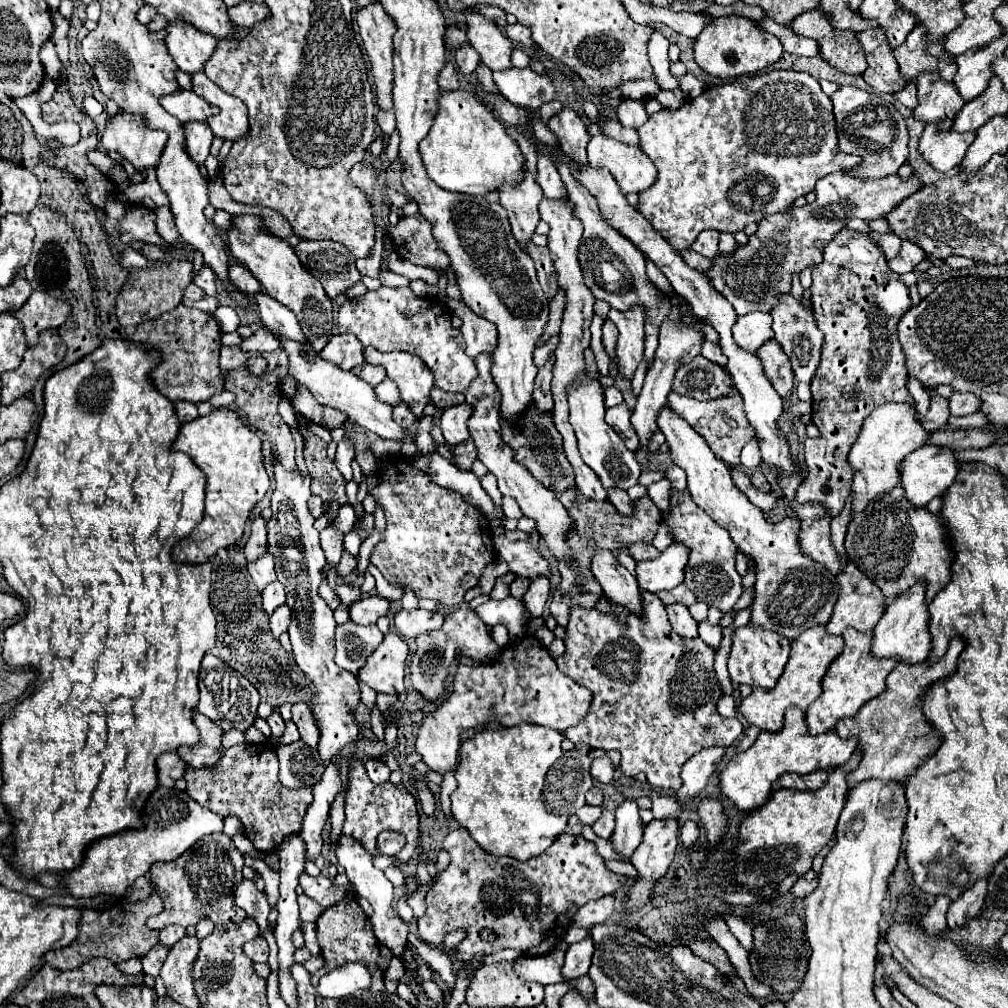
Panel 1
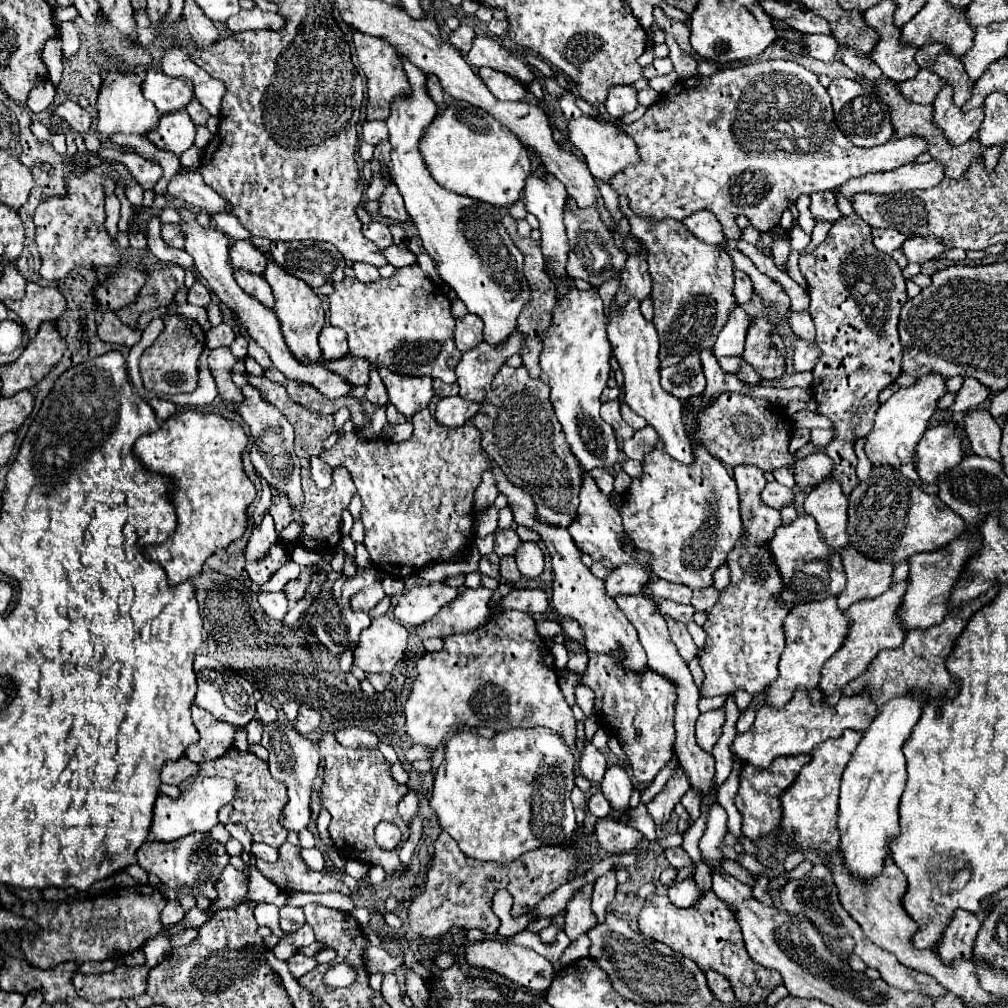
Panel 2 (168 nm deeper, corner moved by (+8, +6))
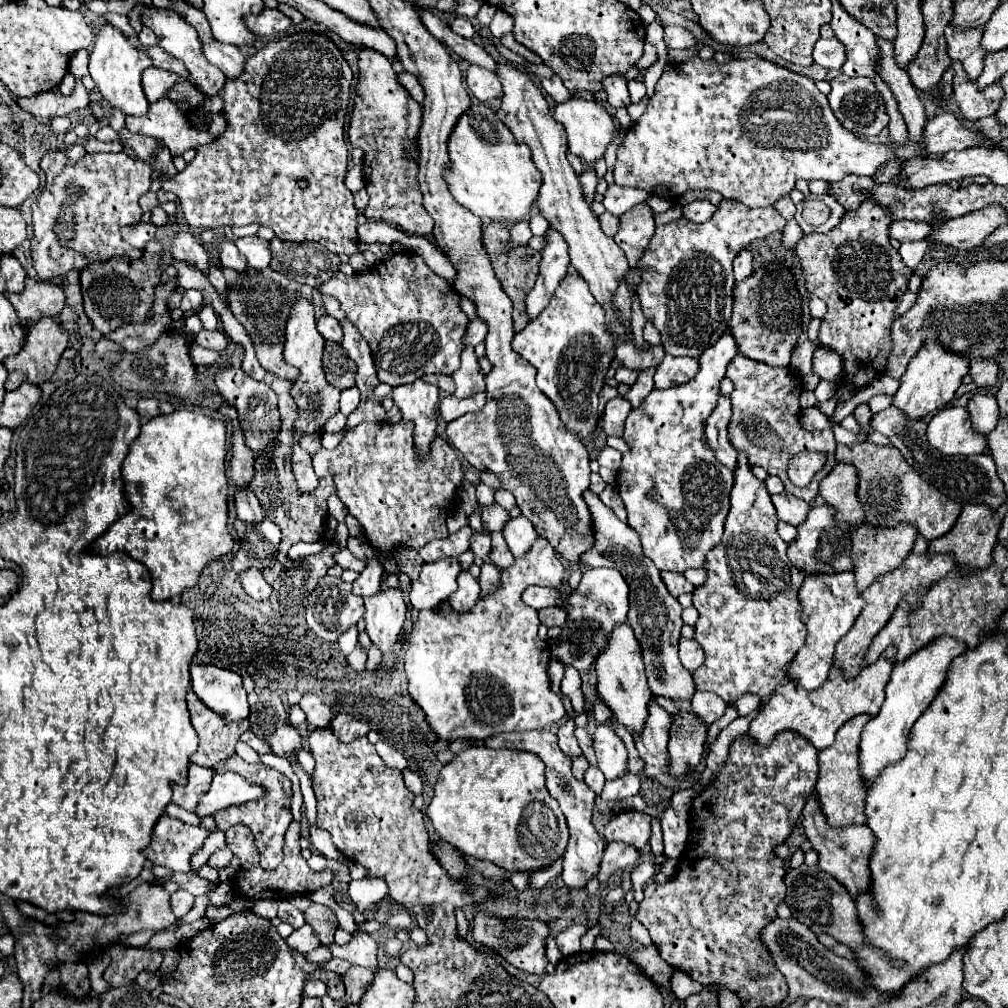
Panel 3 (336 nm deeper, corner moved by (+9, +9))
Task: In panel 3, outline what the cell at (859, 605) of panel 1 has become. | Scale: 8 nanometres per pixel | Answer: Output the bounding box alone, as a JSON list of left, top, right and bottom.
[851,522,917,592]

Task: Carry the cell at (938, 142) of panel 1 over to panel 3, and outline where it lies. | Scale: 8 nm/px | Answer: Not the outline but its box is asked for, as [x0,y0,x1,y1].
[953,62,1005,120]

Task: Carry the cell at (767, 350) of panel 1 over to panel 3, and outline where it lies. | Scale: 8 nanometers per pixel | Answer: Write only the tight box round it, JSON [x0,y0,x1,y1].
[729,262,803,366]

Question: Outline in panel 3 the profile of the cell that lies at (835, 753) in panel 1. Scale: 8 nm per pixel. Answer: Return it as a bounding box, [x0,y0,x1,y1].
[749,646,897,750]

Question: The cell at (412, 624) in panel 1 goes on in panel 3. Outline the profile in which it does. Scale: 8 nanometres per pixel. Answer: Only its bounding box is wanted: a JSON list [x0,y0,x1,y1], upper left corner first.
[409,558,461,610]

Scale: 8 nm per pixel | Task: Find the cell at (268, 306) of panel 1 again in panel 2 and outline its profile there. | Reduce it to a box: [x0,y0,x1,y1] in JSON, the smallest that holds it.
[234,271,274,307]

